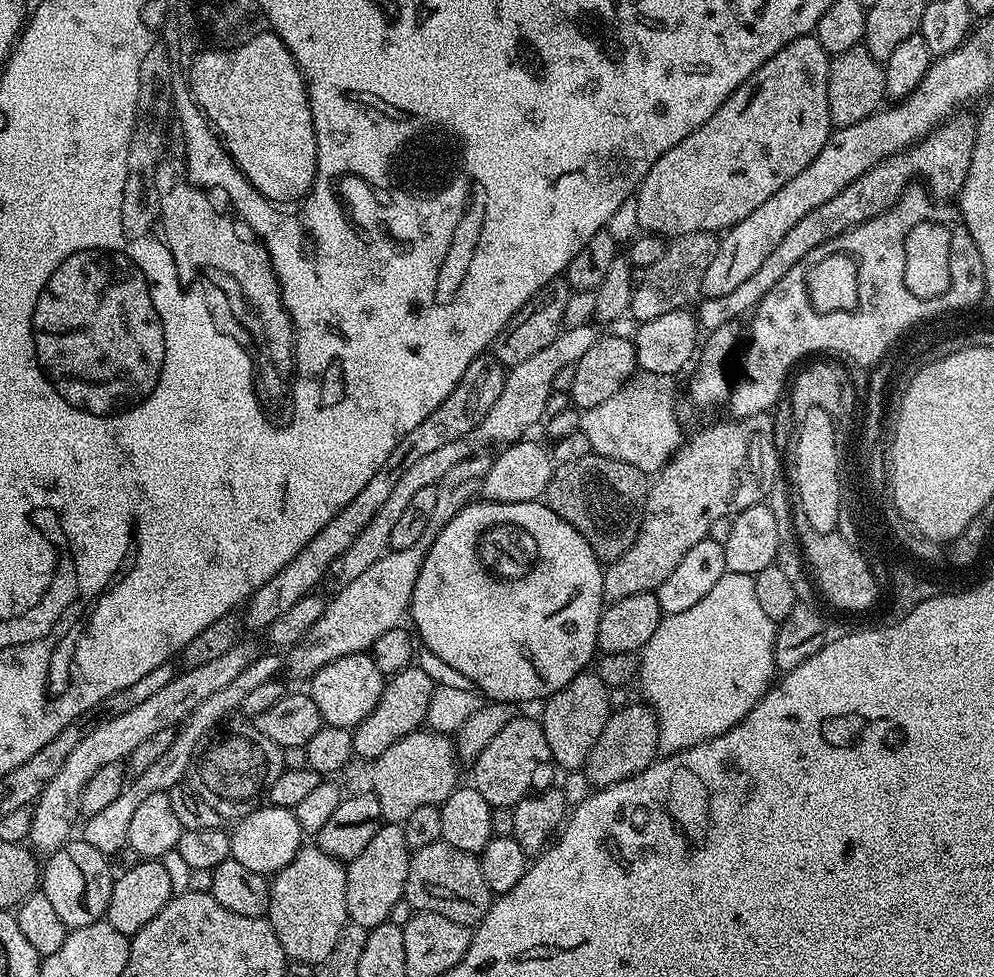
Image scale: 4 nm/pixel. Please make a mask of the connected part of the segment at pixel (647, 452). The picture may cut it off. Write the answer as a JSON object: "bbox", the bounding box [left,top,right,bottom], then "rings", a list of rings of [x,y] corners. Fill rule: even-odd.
{"bbox":[580,370,682,475],"rings":[[[638,370],[622,386],[618,393],[612,395],[604,403],[585,409],[580,415],[580,432],[586,434],[595,455],[614,458],[615,461],[627,462],[645,472],[645,475],[659,473],[682,442],[680,424],[674,408],[676,398],[675,377],[666,374],[655,374]]]}

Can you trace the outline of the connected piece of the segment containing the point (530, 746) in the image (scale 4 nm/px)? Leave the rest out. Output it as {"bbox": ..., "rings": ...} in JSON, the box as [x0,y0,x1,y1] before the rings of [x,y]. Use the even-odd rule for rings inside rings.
{"bbox":[471,715,554,808],"rings":[[[513,715],[497,736],[490,741],[490,746],[478,754],[478,758],[471,761],[471,787],[486,798],[486,802],[493,808],[512,808],[519,800],[533,795],[534,790],[553,787],[552,772],[554,765],[550,754],[550,745],[546,743],[544,727],[539,719],[531,720],[528,716]]]}

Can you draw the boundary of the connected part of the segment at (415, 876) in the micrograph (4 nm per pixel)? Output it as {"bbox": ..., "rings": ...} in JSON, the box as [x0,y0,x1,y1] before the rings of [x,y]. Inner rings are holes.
{"bbox":[403,839,494,926],"rings":[[[439,839],[409,855],[403,899],[417,912],[442,914],[450,922],[475,926],[490,910],[494,894],[482,878],[482,866],[476,856]]]}

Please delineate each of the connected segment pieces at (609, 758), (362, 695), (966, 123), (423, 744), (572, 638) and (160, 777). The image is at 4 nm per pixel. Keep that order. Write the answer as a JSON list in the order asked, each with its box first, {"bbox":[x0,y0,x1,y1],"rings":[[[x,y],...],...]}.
[{"bbox":[582,702,657,790],"rings":[[[633,702],[626,706],[626,710],[618,710],[608,717],[606,730],[598,734],[598,742],[594,742],[594,750],[590,750],[582,771],[588,776],[589,785],[599,790],[628,780],[656,763],[657,759],[656,717],[647,703]]]},{"bbox":[306,652,386,729],"rings":[[[355,652],[322,666],[322,670],[310,677],[306,692],[312,696],[314,706],[318,706],[318,714],[322,714],[324,724],[353,729],[366,719],[374,706],[378,706],[385,683],[386,677],[378,670],[372,655]]]},{"bbox":[694,110,977,330],"rings":[[[968,110],[957,111],[955,116],[949,116],[943,124],[933,128],[923,140],[919,140],[911,148],[905,148],[903,152],[894,152],[882,162],[870,166],[866,174],[854,178],[854,182],[850,182],[846,190],[834,194],[830,202],[810,210],[806,218],[801,218],[795,226],[790,226],[790,234],[786,234],[786,238],[782,238],[782,242],[774,246],[774,251],[762,262],[762,266],[758,266],[758,270],[754,270],[754,274],[750,274],[750,278],[746,278],[746,282],[741,282],[735,290],[730,290],[730,294],[704,296],[699,301],[700,309],[695,309],[694,312],[699,327],[711,330],[737,321],[737,317],[746,312],[751,313],[756,305],[762,302],[765,294],[774,290],[776,283],[786,278],[786,274],[790,274],[790,270],[798,266],[798,262],[802,262],[802,258],[806,258],[810,250],[818,250],[818,246],[843,236],[851,228],[870,222],[870,218],[890,208],[904,193],[905,187],[913,182],[924,180],[920,181],[923,187],[937,200],[955,201],[960,195],[962,186],[966,186],[966,174],[974,158],[976,121],[977,117],[971,116]]]},{"bbox":[370,730,458,825],"rings":[[[417,730],[406,734],[406,738],[398,738],[398,742],[394,742],[394,746],[390,746],[390,750],[386,750],[376,760],[371,761],[370,768],[372,768],[372,784],[370,784],[370,791],[378,798],[378,806],[382,806],[382,817],[389,824],[403,825],[406,818],[410,818],[410,814],[414,814],[414,810],[418,810],[418,806],[441,805],[446,798],[450,798],[450,794],[458,787],[458,780],[456,780],[456,764],[458,760],[456,757],[456,745],[445,733],[433,732],[431,730]]]},{"bbox":[410,499,605,706],"rings":[[[481,499],[479,502],[467,504],[465,508],[458,510],[458,514],[454,514],[454,518],[450,518],[450,522],[446,522],[442,534],[432,537],[432,545],[424,553],[424,564],[420,567],[418,580],[414,582],[410,620],[412,616],[413,625],[411,624],[411,627],[414,629],[419,643],[421,640],[446,667],[453,668],[460,676],[465,676],[465,678],[460,678],[474,686],[477,692],[497,704],[519,706],[519,704],[526,703],[527,700],[537,700],[537,702],[547,700],[555,692],[562,690],[562,686],[566,686],[566,682],[573,680],[576,675],[585,671],[593,663],[598,652],[596,646],[598,622],[600,613],[604,611],[605,607],[602,562],[596,557],[594,550],[590,550],[586,538],[582,538],[582,534],[578,534],[578,530],[574,530],[574,526],[570,526],[562,518],[558,518],[558,514],[554,514],[554,510],[550,510],[548,505],[540,500],[495,504],[492,500]]]},{"bbox":[82,655,281,854],"rings":[[[259,655],[246,670],[242,670],[242,674],[238,674],[238,678],[234,678],[234,682],[222,686],[222,690],[214,690],[214,694],[210,694],[210,698],[206,698],[206,702],[199,704],[188,716],[183,727],[173,735],[166,754],[162,754],[162,758],[158,758],[158,762],[152,763],[147,770],[142,770],[142,774],[132,776],[125,783],[122,794],[118,794],[118,798],[114,798],[114,802],[110,802],[110,806],[106,806],[100,813],[89,816],[83,821],[82,839],[90,846],[94,846],[94,850],[99,852],[105,854],[121,852],[128,842],[132,815],[134,815],[134,810],[138,810],[140,803],[146,798],[150,798],[150,794],[163,792],[173,788],[175,784],[181,783],[187,777],[188,767],[193,754],[196,753],[198,742],[204,739],[209,730],[215,729],[217,725],[224,722],[219,722],[219,720],[226,719],[231,712],[235,713],[239,709],[242,698],[246,698],[246,694],[250,694],[250,690],[262,686],[262,682],[277,679],[278,673],[276,671],[279,668],[281,671],[281,657],[279,660],[276,656]]]}]

